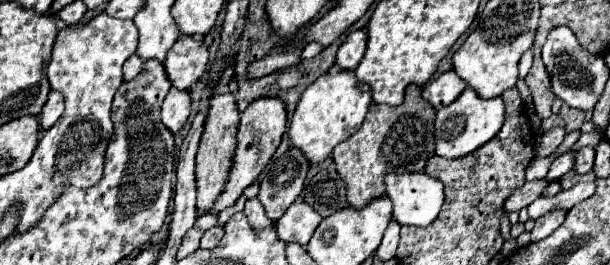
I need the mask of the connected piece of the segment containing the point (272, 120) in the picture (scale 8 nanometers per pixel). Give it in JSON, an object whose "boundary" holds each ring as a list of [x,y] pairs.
{"boundary":[[[258,98],[254,100],[242,114],[240,126],[238,126],[238,148],[234,154],[234,164],[226,182],[226,190],[222,192],[222,196],[216,200],[212,212],[218,214],[224,208],[232,206],[240,194],[244,192],[246,186],[250,186],[262,172],[262,168],[270,162],[270,158],[274,156],[282,134],[286,132],[286,106],[280,98]]]}

